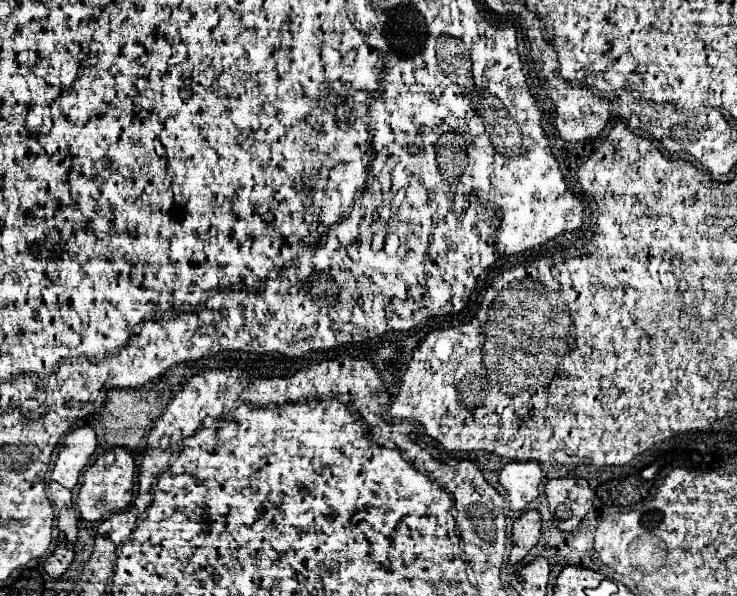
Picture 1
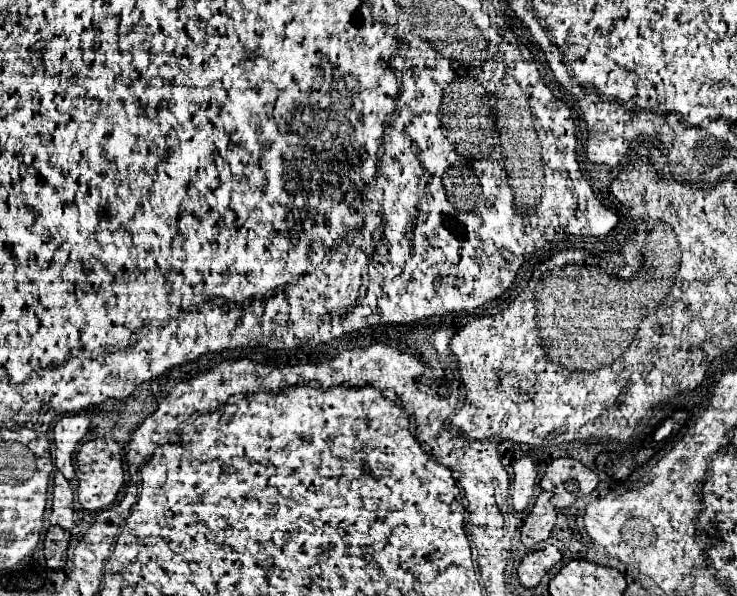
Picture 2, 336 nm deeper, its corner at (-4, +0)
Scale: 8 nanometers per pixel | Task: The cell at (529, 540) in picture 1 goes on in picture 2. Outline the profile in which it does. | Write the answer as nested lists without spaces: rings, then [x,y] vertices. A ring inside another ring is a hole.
[[[543,491],[525,519],[525,525],[521,529],[521,543],[525,547],[535,547],[545,541],[555,527],[555,515],[557,511],[551,505],[551,495]]]

